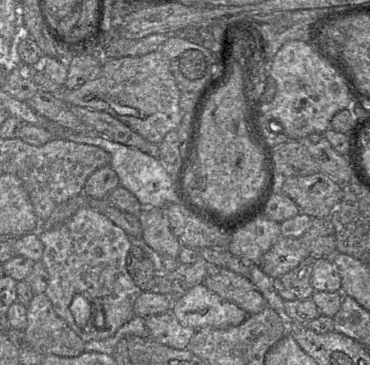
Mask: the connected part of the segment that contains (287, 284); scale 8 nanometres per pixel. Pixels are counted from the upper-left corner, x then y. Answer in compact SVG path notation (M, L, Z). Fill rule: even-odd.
M307 256L296 268L289 271L288 273L281 275L279 277L273 278L273 284L274 288L278 292L278 294L281 296L281 298L284 301L294 301L294 300L304 300L304 299L310 299L313 292L315 291L311 284L311 274L313 270L313 266L316 262L316 259L318 258L331 258L331 257L313 257L313 256Z

